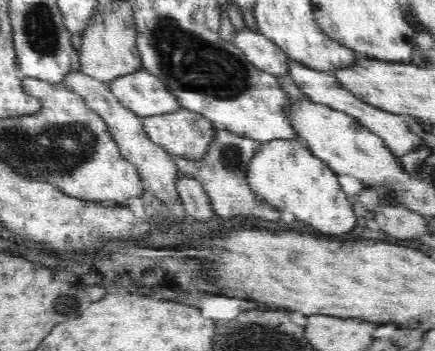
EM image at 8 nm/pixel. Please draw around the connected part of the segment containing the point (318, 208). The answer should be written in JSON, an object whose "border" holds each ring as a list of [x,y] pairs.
{"border":[[[300,139],[264,142],[248,163],[248,185],[268,205],[290,211],[296,219],[310,223],[322,233],[348,233],[357,226],[358,219],[338,183],[337,174],[328,164],[314,156]]]}

